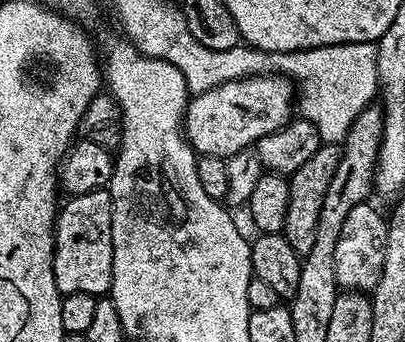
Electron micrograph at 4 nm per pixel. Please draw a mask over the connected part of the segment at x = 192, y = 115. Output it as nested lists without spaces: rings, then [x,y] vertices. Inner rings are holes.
[[[260,73],[217,85],[200,95],[191,95],[183,117],[183,133],[196,156],[227,156],[254,148],[261,137],[281,129],[293,118],[297,91],[286,75]]]

